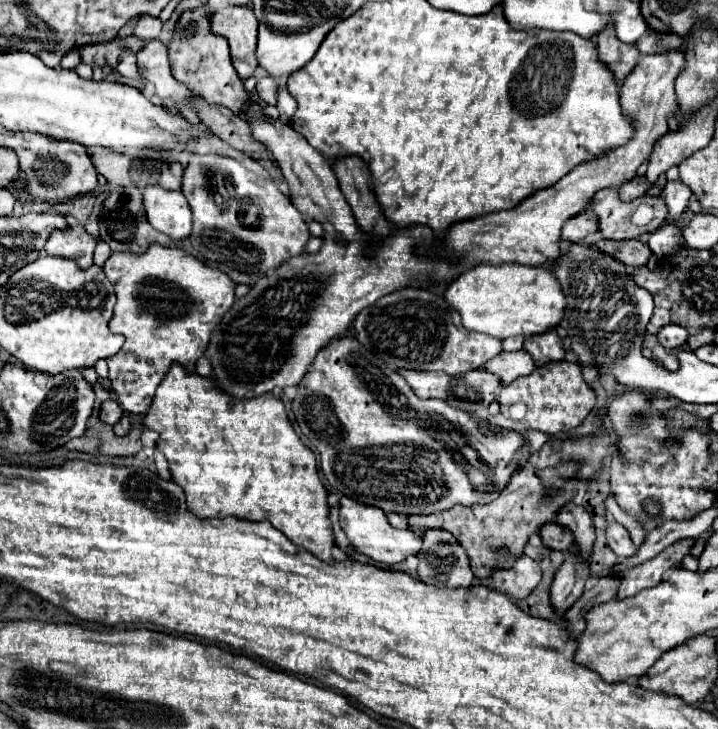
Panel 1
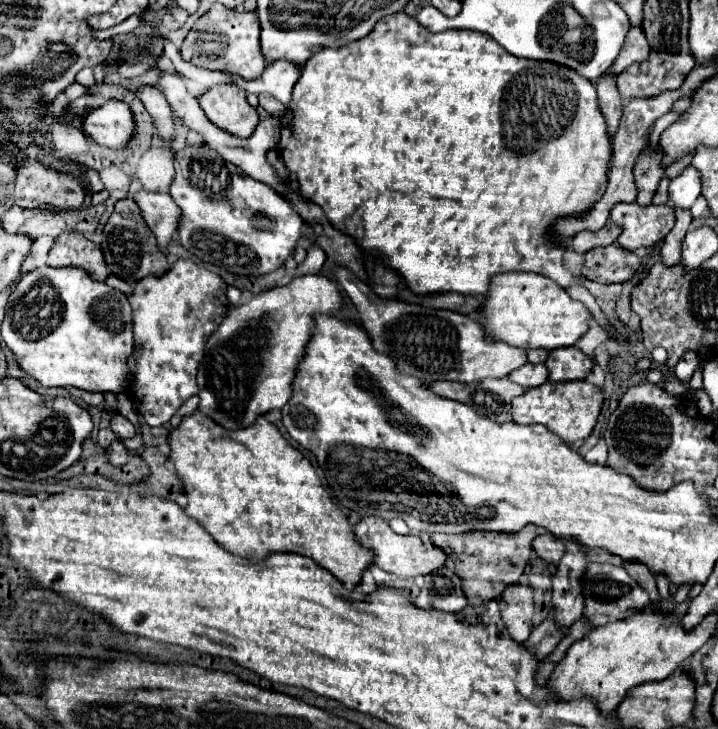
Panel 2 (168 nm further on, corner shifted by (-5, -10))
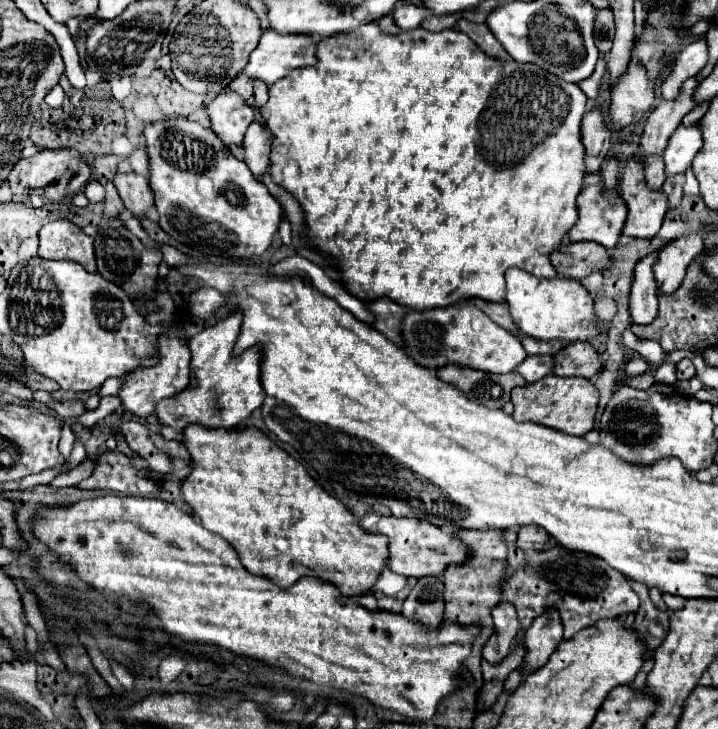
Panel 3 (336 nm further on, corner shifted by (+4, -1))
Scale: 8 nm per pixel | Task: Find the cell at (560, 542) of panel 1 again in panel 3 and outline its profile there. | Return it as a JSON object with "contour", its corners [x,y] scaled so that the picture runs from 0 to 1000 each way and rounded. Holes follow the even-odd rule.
{"contour":[[[745,720],[723,723],[723,731],[720,731],[720,750],[723,753],[753,756],[762,750],[762,742],[765,742],[765,734],[753,723],[745,723]]]}

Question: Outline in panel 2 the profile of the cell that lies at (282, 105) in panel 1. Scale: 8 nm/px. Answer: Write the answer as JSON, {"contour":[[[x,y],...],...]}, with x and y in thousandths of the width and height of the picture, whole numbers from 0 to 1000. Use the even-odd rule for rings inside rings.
{"contour":[[[384,85],[376,88],[357,110],[334,110],[331,104],[318,107],[318,102],[306,99],[306,110],[301,110],[298,115],[309,115],[309,112],[329,112],[337,123],[343,126],[354,126],[354,129],[379,129],[384,137],[390,137],[393,143],[404,143],[407,137],[407,121],[415,110],[418,99],[409,88],[401,85]]]}

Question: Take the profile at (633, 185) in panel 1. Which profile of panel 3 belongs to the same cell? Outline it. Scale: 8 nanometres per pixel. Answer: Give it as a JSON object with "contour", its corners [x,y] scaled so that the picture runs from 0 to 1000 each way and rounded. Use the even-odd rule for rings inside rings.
{"contour":[[[968,106],[957,108],[948,119],[948,130],[943,130],[937,139],[918,139],[909,152],[904,155],[904,163],[898,169],[898,180],[893,185],[893,215],[901,213],[923,213],[929,202],[932,185],[946,174],[948,163],[965,150],[965,128],[971,122],[974,111]]]}

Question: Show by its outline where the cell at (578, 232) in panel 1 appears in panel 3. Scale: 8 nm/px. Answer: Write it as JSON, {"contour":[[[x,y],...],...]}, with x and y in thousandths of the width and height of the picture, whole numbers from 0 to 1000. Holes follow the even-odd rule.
{"contour":[[[831,251],[826,257],[815,257],[806,270],[804,270],[804,284],[806,284],[806,300],[804,306],[792,314],[792,328],[798,333],[804,331],[829,331],[845,342],[857,339],[862,325],[865,325],[865,314],[870,309],[873,300],[873,281],[868,276],[868,270],[862,267],[862,259],[843,259],[840,251]]]}

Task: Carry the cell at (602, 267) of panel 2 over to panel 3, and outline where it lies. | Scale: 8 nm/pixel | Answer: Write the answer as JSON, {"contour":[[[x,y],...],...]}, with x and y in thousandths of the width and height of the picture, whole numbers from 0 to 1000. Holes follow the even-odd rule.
{"contour":[[[806,331],[806,333],[790,333],[767,344],[765,358],[773,366],[773,372],[784,380],[812,383],[826,372],[840,372],[845,364],[845,347],[834,333],[823,331]]]}

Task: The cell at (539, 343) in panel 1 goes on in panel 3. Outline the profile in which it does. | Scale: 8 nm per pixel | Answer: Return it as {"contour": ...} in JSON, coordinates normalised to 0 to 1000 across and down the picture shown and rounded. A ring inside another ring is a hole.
{"contour":[[[815,468],[795,471],[773,487],[773,514],[823,520],[840,506],[834,484]]]}

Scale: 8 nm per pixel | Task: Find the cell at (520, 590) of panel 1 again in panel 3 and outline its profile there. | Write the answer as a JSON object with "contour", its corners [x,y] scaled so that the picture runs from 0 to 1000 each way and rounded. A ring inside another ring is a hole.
{"contour":[[[698,827],[687,833],[687,855],[689,855],[687,871],[673,885],[670,901],[689,912],[689,909],[698,909],[709,898],[712,885],[720,874],[723,852],[717,844],[717,833],[712,833],[712,827]]]}

